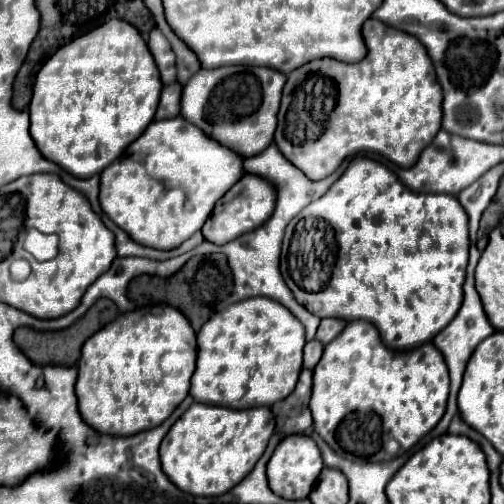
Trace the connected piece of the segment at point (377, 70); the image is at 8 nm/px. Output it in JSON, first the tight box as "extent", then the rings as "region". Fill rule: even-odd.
{"extent":[274,17,442,179],"region":[[[374,17],[364,23],[362,35],[368,47],[368,55],[362,61],[342,63],[332,57],[314,59],[294,69],[284,85],[274,141],[282,155],[310,179],[324,179],[336,171],[346,157],[360,151],[374,151],[400,167],[412,167],[420,151],[424,151],[436,137],[436,131],[442,129],[442,87],[426,47],[406,31],[396,31],[396,27],[388,27]]]}

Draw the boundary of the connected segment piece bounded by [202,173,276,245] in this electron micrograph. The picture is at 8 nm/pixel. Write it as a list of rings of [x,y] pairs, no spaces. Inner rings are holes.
[[[244,175],[214,207],[212,215],[208,217],[208,221],[202,227],[204,239],[212,241],[212,243],[228,243],[230,239],[242,235],[244,231],[252,231],[256,227],[260,227],[260,223],[264,223],[264,219],[270,219],[272,215],[272,207],[276,203],[276,191],[272,191],[272,187],[268,187],[268,183],[264,183],[264,179],[260,179],[258,175]]]

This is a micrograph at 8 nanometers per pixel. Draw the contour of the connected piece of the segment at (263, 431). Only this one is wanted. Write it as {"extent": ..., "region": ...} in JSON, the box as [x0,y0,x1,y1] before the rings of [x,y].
{"extent":[160,403,276,495],"region":[[[192,403],[170,427],[160,445],[162,469],[182,491],[194,495],[220,495],[240,483],[262,457],[276,429],[270,407],[230,409]]]}

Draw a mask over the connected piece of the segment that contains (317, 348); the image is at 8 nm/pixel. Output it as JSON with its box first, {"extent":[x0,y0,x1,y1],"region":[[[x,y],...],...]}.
{"extent":[304,339,324,369],"region":[[[318,339],[308,341],[306,347],[304,347],[304,367],[314,369],[316,363],[320,361],[320,357],[322,357],[322,351],[324,351],[324,345]]]}

